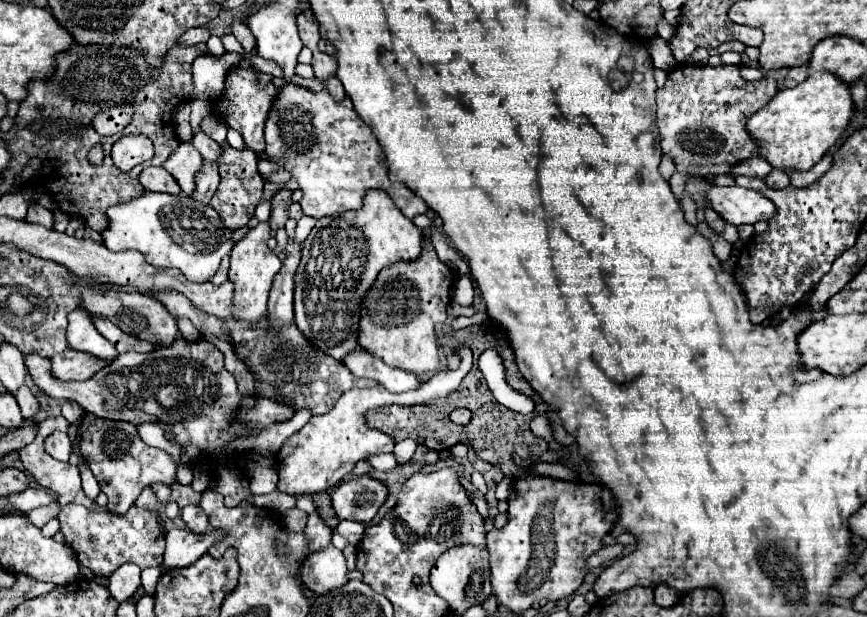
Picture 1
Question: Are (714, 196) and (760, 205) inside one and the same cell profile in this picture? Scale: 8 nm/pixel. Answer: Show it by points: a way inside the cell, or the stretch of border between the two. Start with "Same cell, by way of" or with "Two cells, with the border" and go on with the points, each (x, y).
Same cell, by way of (722, 192), (750, 209)

